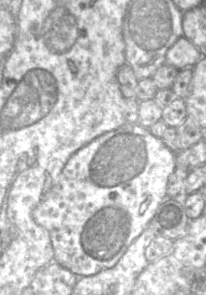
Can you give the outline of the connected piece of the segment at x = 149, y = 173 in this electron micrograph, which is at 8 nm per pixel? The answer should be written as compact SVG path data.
M125 123L103 133L68 158L57 183L33 209L35 222L49 233L53 261L76 276L85 277L113 267L133 241L147 228L166 199L170 175L177 166L176 154L139 123Z

